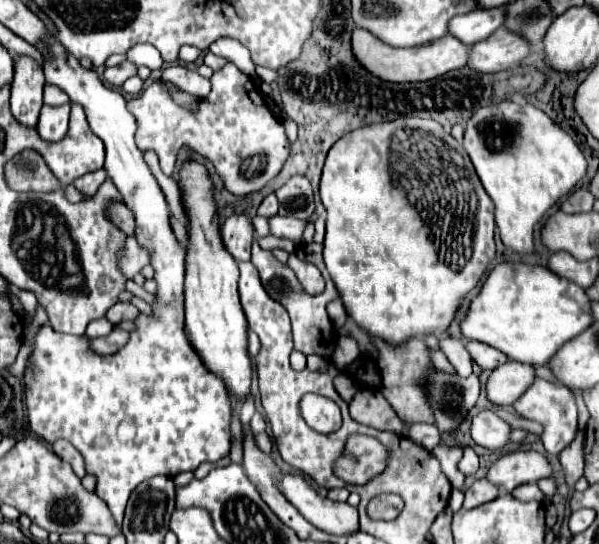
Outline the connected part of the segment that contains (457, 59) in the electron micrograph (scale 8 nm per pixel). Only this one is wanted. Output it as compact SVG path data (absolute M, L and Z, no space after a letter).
M353 29L351 31L351 51L353 57L361 67L365 67L371 75L389 81L389 83L411 83L411 81L429 81L433 77L445 75L447 71L465 67L465 51L469 47L463 45L459 39L453 39L453 35L445 35L441 39L435 39L427 45L411 47L411 49L397 49L381 43L377 37L373 37L365 29Z

